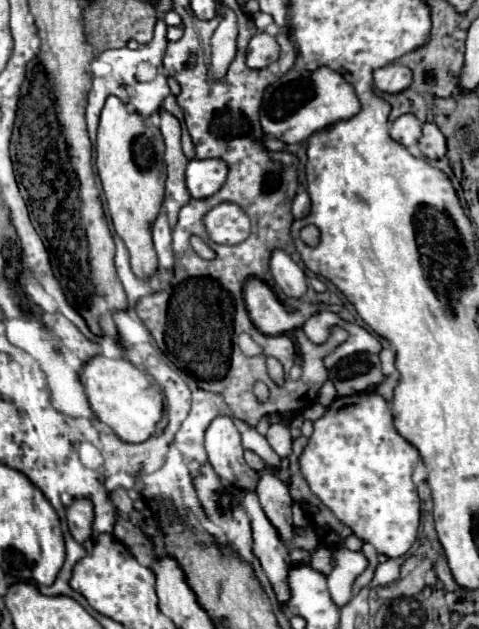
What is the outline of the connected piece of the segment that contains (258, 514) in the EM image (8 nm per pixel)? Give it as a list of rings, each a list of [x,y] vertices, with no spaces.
[[[248,491],[242,499],[242,507],[246,509],[246,515],[252,523],[254,533],[254,553],[262,563],[264,573],[268,575],[276,599],[280,607],[288,605],[290,599],[290,585],[288,585],[288,571],[290,571],[290,555],[284,541],[278,537],[276,529],[268,521],[258,495],[254,491]]]

